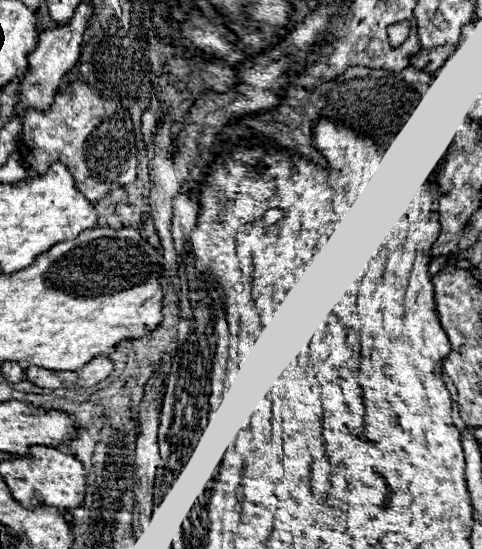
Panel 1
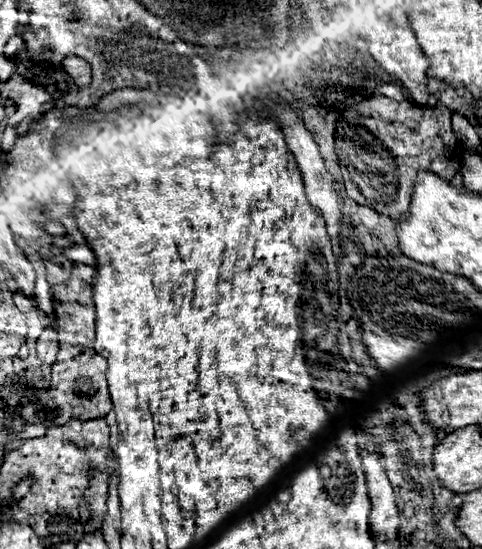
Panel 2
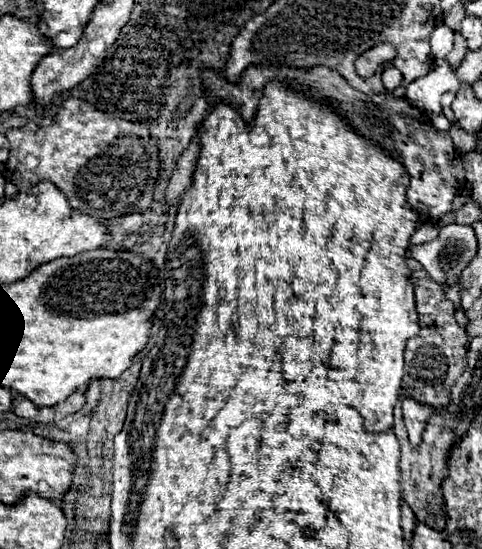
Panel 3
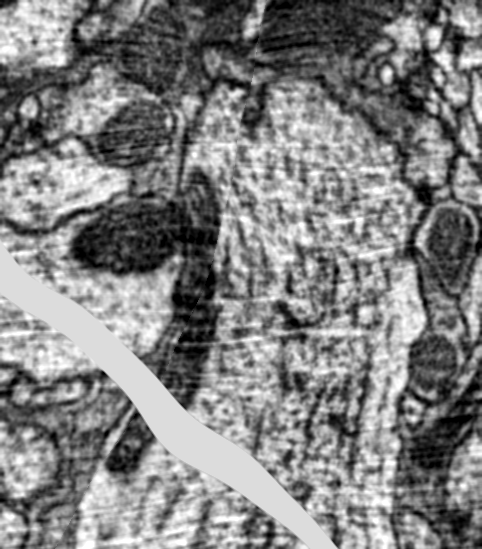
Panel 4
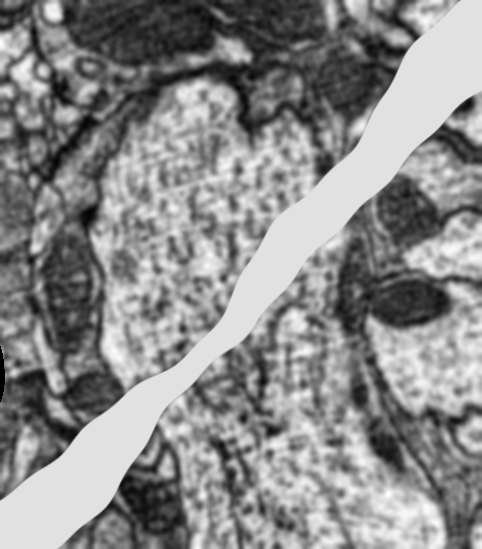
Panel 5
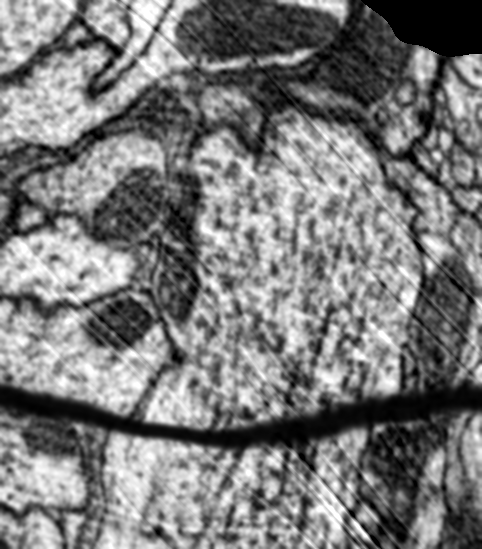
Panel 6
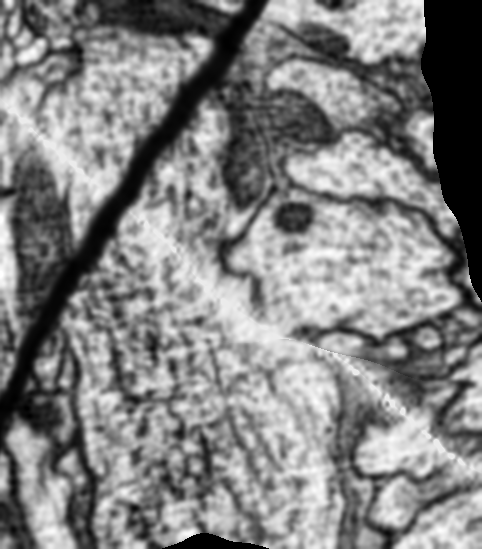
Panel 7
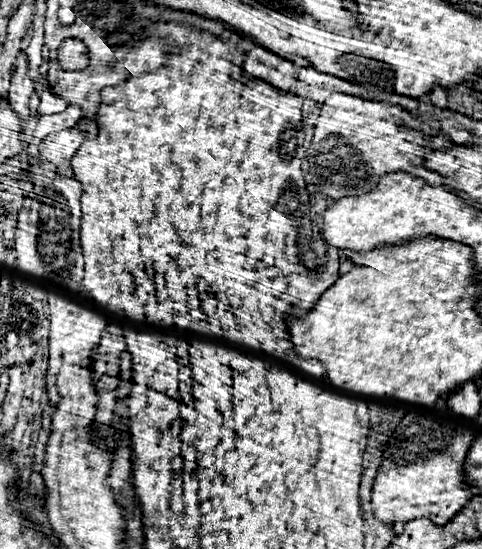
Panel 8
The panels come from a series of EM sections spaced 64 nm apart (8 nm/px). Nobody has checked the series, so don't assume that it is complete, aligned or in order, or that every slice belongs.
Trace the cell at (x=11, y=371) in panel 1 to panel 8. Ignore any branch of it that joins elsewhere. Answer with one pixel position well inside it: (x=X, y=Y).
(x=467, y=401)

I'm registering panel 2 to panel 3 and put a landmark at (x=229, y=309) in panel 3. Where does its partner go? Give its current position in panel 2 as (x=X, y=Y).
(x=268, y=315)

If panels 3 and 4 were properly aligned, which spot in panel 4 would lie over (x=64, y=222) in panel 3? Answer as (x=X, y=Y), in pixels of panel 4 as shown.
(x=83, y=175)

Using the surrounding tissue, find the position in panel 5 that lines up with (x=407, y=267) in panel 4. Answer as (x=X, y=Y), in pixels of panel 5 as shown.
(x=111, y=302)

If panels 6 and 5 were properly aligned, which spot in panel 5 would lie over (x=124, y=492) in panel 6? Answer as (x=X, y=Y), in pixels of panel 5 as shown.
(x=417, y=544)

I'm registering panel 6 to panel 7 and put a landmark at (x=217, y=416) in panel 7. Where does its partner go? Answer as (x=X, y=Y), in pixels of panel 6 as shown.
(x=228, y=459)

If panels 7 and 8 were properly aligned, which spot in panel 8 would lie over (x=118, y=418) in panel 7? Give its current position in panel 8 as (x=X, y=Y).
(x=165, y=445)

